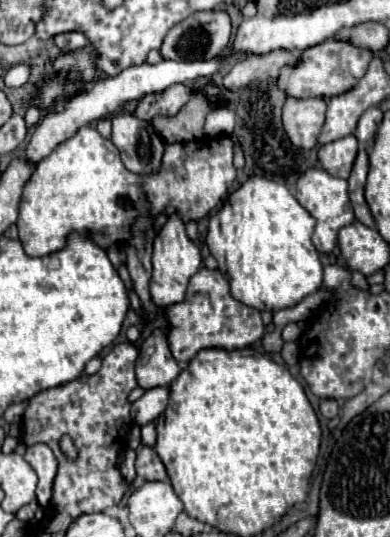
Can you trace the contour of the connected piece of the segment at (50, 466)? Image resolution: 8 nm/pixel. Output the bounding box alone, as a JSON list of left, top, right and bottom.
[24,443,58,507]

